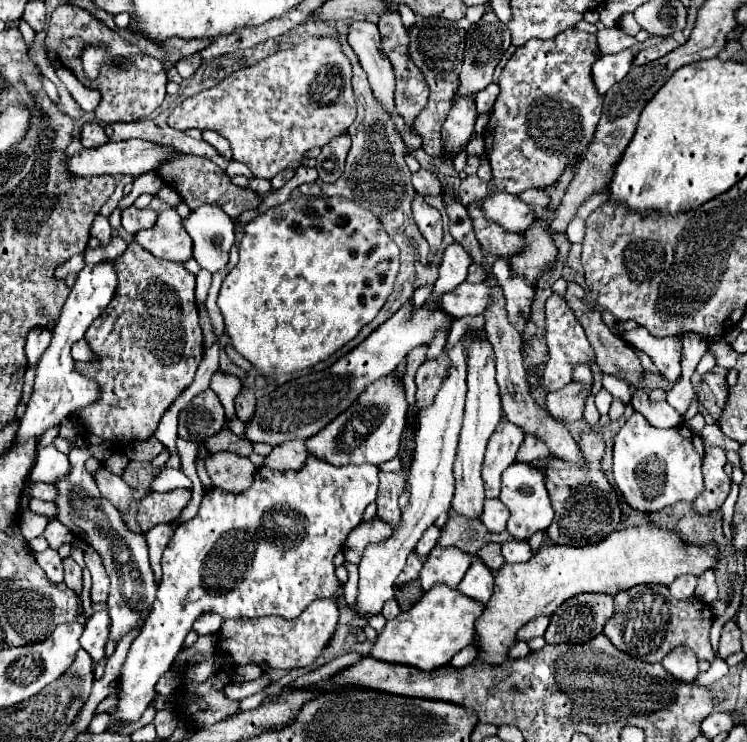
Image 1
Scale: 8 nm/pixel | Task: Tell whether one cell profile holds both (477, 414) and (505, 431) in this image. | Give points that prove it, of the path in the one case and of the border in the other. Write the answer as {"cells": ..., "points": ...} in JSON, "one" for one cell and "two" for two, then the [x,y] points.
{"cells":"two","points":[[485,499],[481,467],[490,436],[494,433],[501,419],[504,418]]}

